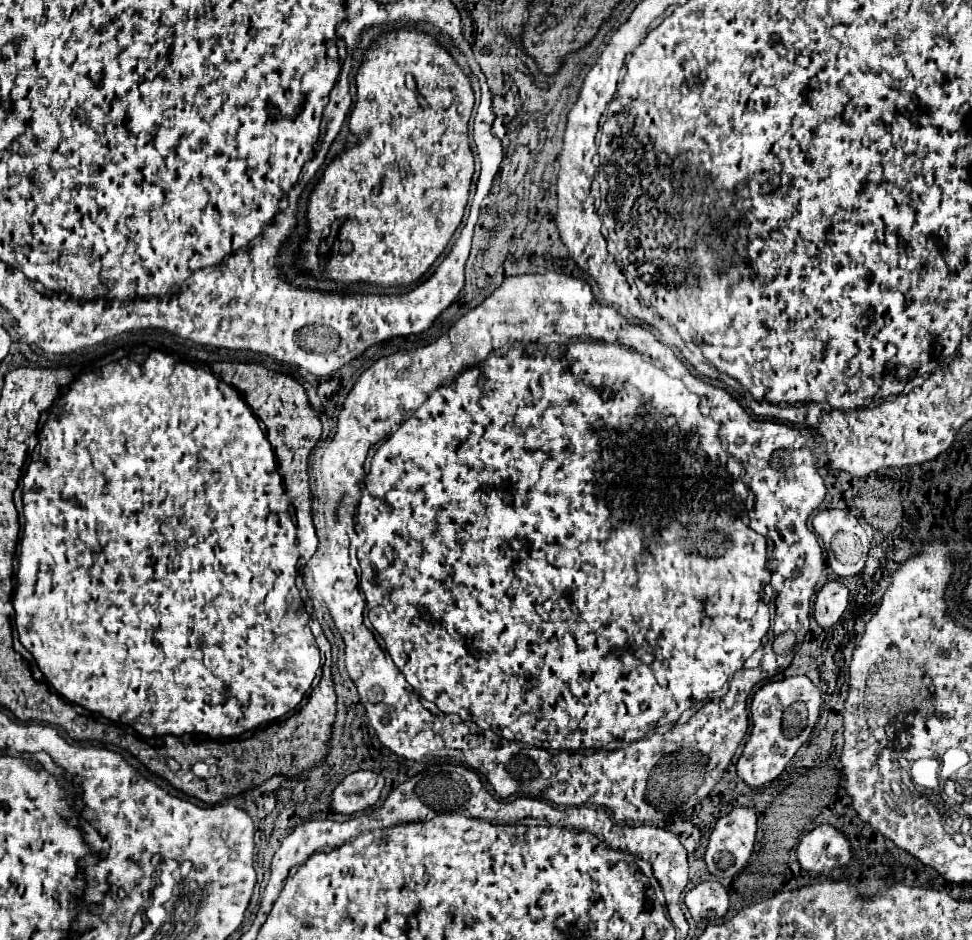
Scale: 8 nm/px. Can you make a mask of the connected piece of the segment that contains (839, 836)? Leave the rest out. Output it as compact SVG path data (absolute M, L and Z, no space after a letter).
M819 825L809 831L799 847L797 859L805 871L827 871L849 865L853 859L849 837L833 825Z

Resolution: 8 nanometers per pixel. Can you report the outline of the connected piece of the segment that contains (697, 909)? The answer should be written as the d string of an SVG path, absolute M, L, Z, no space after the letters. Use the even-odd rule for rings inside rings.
M703 881L685 895L685 905L695 921L721 919L729 909L729 893L719 881Z

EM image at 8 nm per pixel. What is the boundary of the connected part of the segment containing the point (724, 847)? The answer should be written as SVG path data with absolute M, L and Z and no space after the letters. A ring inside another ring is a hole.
M737 807L729 815L719 817L719 821L715 823L715 827L709 835L709 845L707 845L707 853L705 853L705 863L707 863L709 873L715 877L721 877L721 879L735 877L749 861L749 855L755 845L755 831L757 831L757 815L753 809Z

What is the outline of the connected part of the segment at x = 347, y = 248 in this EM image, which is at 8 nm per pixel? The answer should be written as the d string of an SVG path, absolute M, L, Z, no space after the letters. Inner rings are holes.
M418 26L404 27L382 35L379 43L363 57L363 67L357 73L357 103L351 111L349 129L351 129L351 133L357 135L359 143L353 149L347 149L347 151L343 151L341 155L335 157L335 161L325 169L319 185L311 193L311 199L309 199L311 205L309 205L309 211L307 211L309 239L303 245L301 267L311 269L311 273L315 277L333 279L337 283L337 289L345 289L345 287L349 289L349 285L357 283L357 281L365 281L365 283L373 283L373 285L385 285L385 287L415 283L433 265L433 261L441 255L441 251L447 247L451 235L455 233L455 229L461 223L461 217L463 217L463 211L465 211L465 205L467 205L469 185L471 185L471 177L473 177L473 169L475 169L471 147L469 147L469 137L467 137L467 123L469 123L473 105L475 105L475 99L473 99L473 89L471 89L469 77L461 71L457 61L432 36ZM409 75L411 75L411 81L413 81L411 87L407 85Z

